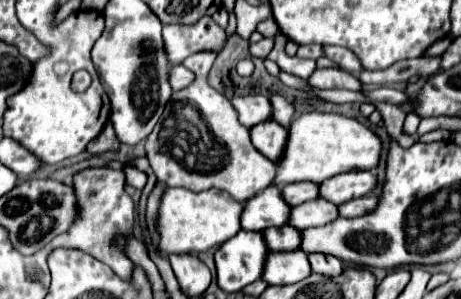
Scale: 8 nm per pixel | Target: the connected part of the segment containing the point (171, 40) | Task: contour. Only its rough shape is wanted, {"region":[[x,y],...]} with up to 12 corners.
{"region":[[212,17],[164,25],[172,65],[196,51],[220,51],[226,41]]}

